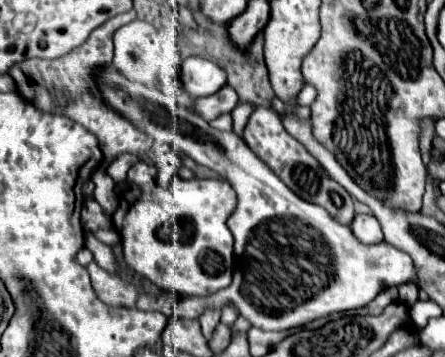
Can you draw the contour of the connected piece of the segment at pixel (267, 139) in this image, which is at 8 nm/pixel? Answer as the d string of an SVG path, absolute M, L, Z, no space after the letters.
M257 106L243 130L243 140L299 198L323 206L341 224L353 222L355 212L353 212L353 198L349 196L349 192L333 178L329 178L329 174L325 174L325 168L321 168L321 164L313 156L309 156L295 138L289 138L289 134L285 134L279 114L275 114L269 108Z

